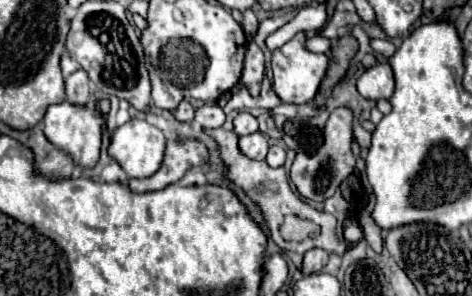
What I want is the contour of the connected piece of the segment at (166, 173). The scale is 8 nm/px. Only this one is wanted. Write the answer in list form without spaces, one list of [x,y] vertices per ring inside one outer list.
[[[186,140],[182,144],[168,142],[166,156],[160,170],[142,180],[130,180],[128,188],[132,192],[154,192],[178,182],[190,166],[198,166],[198,140]]]

